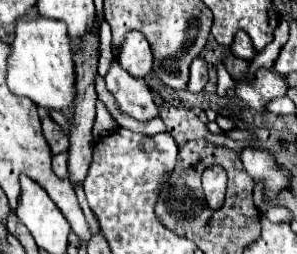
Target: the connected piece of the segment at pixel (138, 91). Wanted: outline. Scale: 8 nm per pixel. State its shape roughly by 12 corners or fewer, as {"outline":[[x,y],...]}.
{"outline":[[111,63],[105,83],[137,121],[159,115],[147,83]]}

